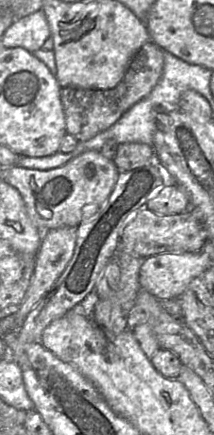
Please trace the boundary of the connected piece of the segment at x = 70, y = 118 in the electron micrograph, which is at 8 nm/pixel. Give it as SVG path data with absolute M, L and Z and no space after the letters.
M152 41L146 42L133 57L122 81L113 89L61 88L61 102L67 133L78 142L88 141L112 127L133 105L147 97L161 79L163 51Z

